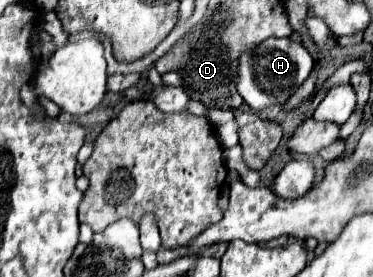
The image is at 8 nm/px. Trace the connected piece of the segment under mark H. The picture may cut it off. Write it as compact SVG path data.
M268 38L260 42L258 48L254 46L240 54L238 94L254 110L262 110L274 104L282 106L298 90L298 86L308 78L312 66L314 66L314 60L310 52L302 46L302 42L296 42L292 38Z

